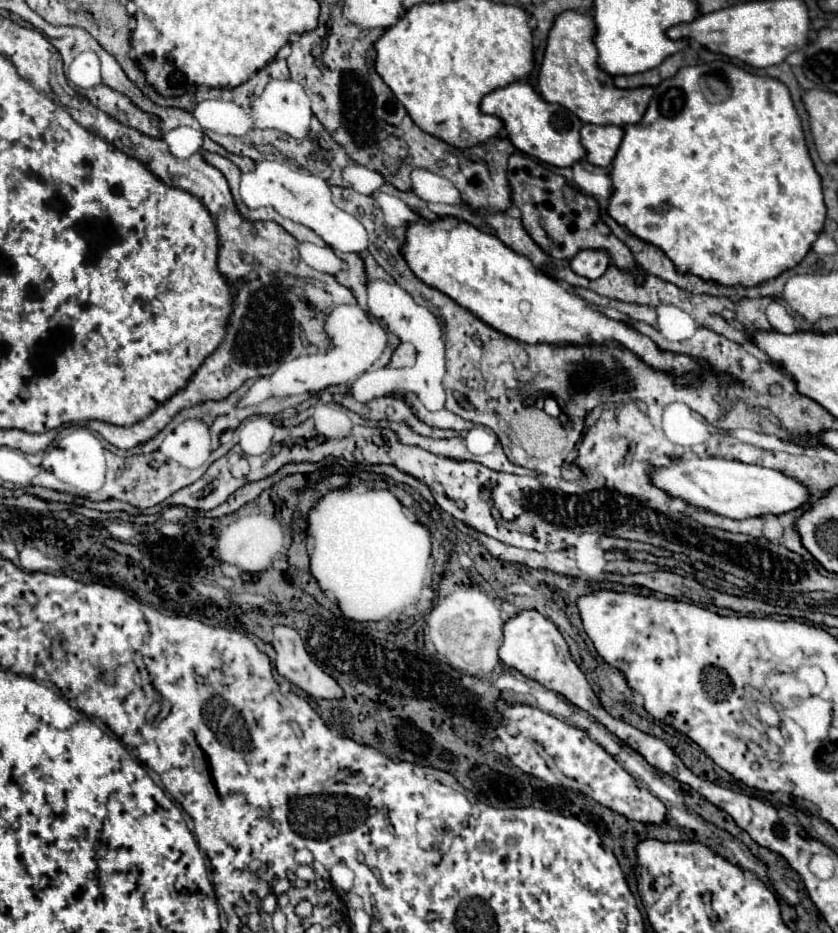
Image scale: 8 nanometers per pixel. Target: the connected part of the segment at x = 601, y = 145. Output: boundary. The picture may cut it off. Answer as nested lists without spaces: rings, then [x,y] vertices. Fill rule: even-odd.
[[[581,126],[581,144],[587,150],[587,162],[593,166],[609,166],[623,138],[623,128],[619,126]]]

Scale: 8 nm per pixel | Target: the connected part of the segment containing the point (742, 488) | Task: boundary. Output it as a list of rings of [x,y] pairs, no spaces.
[[[681,458],[671,466],[653,468],[651,482],[673,498],[681,498],[693,506],[705,508],[707,512],[735,520],[755,518],[759,514],[779,516],[799,510],[811,500],[811,492],[803,486],[803,482],[795,482],[795,478],[787,478],[787,474],[779,470],[751,466],[729,458]]]

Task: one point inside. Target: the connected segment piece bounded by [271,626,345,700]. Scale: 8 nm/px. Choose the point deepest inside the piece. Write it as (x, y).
(293, 662)

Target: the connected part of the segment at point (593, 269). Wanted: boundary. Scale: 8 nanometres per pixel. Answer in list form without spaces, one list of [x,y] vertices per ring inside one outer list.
[[[581,250],[571,260],[571,270],[589,280],[597,280],[599,276],[603,276],[607,266],[609,266],[609,256],[607,252],[601,250]]]

